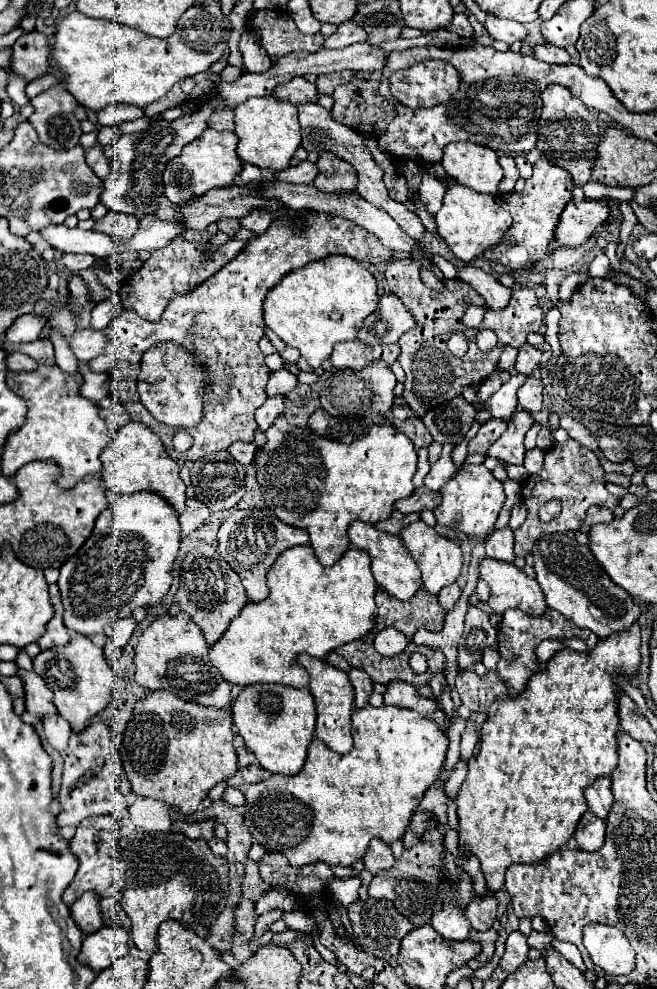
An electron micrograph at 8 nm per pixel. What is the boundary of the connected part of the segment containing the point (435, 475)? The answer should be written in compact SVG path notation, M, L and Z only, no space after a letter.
M444 444L438 462L434 462L432 468L430 468L430 472L426 474L424 484L426 484L430 490L440 490L440 486L442 486L444 482L448 482L448 480L452 478L452 474L458 470L458 468L452 464L452 460L450 460L450 454L453 448L453 444Z

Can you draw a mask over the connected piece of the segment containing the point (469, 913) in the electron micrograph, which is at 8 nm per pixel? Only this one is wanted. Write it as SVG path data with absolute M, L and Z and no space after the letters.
M486 894L484 898L476 896L466 910L466 918L470 922L472 928L484 932L492 928L492 922L496 918L496 908L498 908L498 900L492 894Z

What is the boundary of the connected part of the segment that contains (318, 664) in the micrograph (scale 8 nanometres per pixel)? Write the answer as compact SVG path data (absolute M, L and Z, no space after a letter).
M300 654L298 662L308 670L310 674L310 692L316 702L316 738L320 738L330 750L348 754L352 750L352 704L354 704L354 692L352 692L352 682L348 680L348 674L330 666L322 658L312 658L308 654Z

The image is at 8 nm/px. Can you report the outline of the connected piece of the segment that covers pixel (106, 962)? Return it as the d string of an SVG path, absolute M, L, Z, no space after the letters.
M102 926L98 932L88 934L82 940L82 950L78 954L78 962L84 966L90 966L94 972L102 972L104 968L110 968L118 958L128 954L128 932L118 926Z

